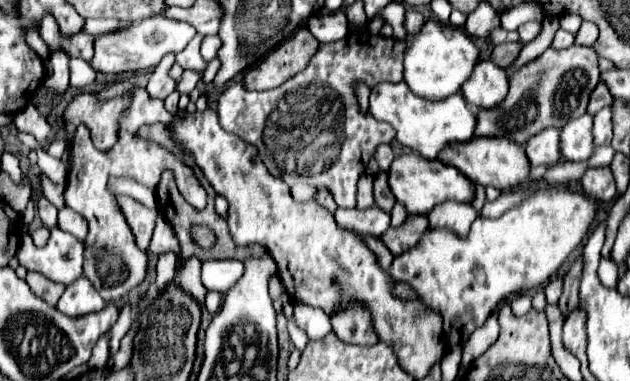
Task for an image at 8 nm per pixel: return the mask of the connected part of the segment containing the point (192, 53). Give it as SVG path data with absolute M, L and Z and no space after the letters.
M197 34L197 36L187 44L187 48L181 52L181 68L185 68L185 70L197 70L197 72L203 72L203 70L205 70L207 62L205 62L205 60L201 58L201 54L199 54L201 40L203 40L203 36Z

